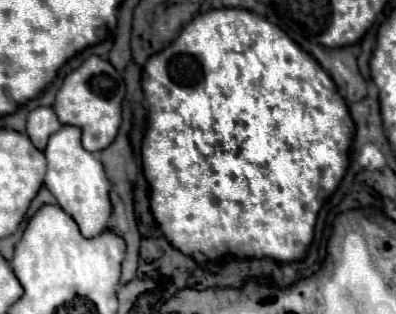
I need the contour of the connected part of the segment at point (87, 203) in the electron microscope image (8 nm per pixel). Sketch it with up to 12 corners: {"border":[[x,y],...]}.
{"border":[[81,130],[49,136],[45,186],[85,238],[105,232],[111,184]]}

